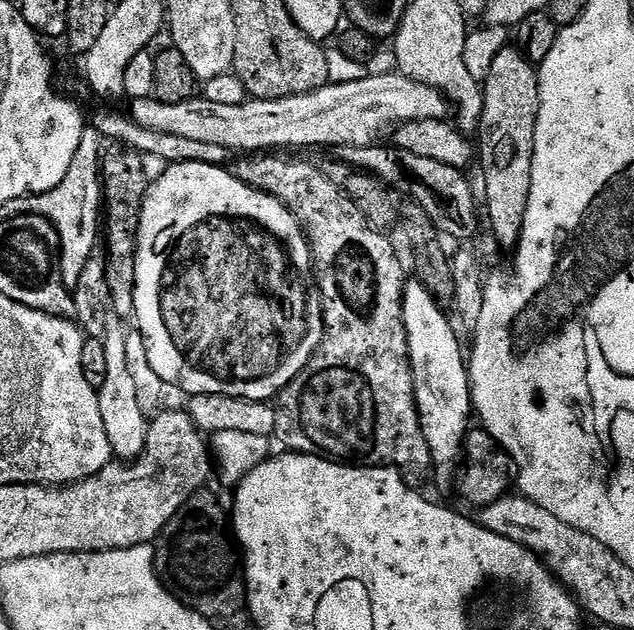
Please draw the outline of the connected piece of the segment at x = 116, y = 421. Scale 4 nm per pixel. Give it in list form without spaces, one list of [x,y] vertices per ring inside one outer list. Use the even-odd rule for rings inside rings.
[[[111,315],[107,323],[106,333],[101,340],[105,347],[105,367],[101,370],[103,386],[98,386],[99,406],[101,407],[101,423],[105,423],[105,435],[109,439],[109,447],[112,454],[120,462],[131,463],[143,453],[147,445],[148,414],[141,411],[137,403],[137,390],[135,380],[129,371],[129,359],[127,358],[125,343],[128,330],[123,329],[124,322],[120,318]]]

